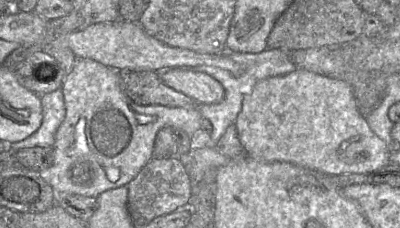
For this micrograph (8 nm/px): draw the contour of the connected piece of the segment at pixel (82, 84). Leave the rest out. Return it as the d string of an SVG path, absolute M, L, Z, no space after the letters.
M76 58L72 71L69 74L67 74L64 79L62 85L62 92L64 95L66 114L62 124L58 128L55 135L55 142L53 145L54 161L52 165L45 171L38 171L42 175L43 179L47 183L49 183L56 192L56 203L57 197L60 195L77 194L86 197L98 197L100 194L108 190L116 189L122 186L127 187L128 183L130 183L138 175L140 170L152 159L154 141L160 129L164 127L170 127L172 129L182 129L187 133L189 138L191 138L194 135L194 133L200 129L202 115L197 106L166 107L161 105L138 105L134 103L123 90L120 79L120 72L122 71L112 69L92 59Z

